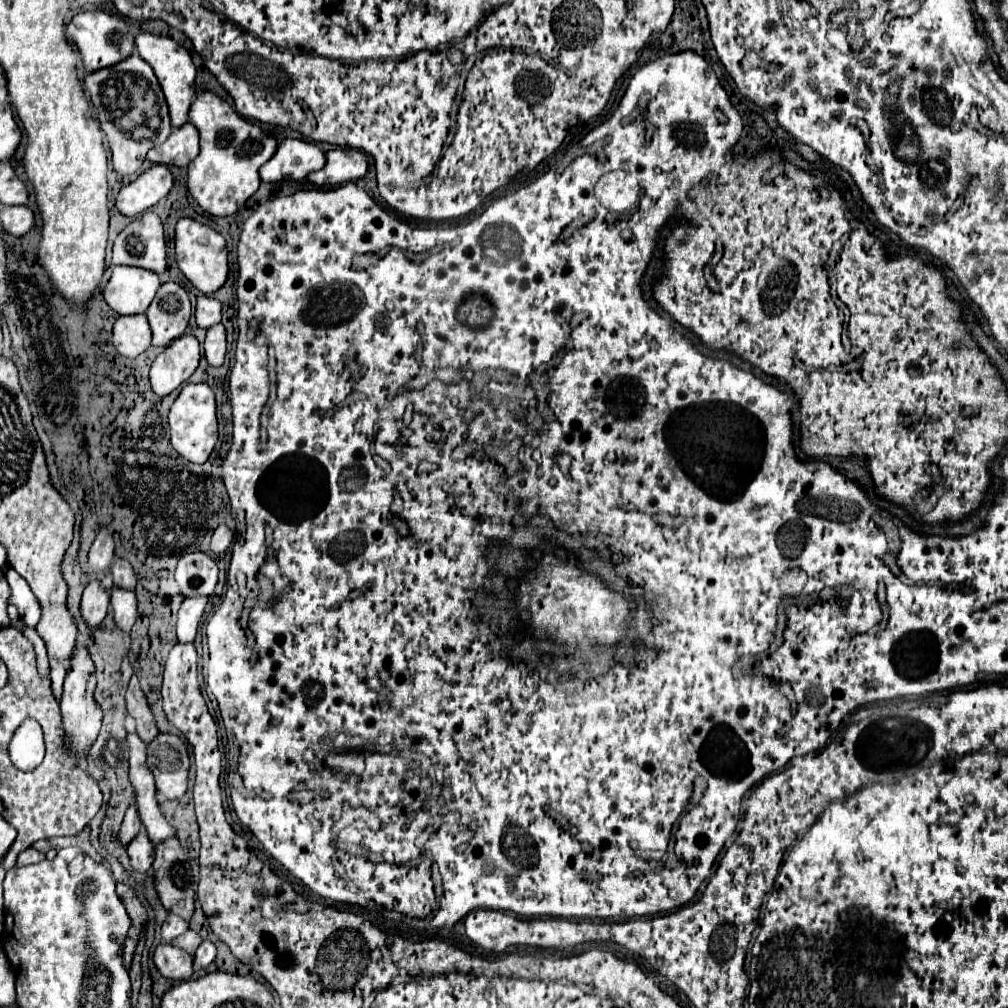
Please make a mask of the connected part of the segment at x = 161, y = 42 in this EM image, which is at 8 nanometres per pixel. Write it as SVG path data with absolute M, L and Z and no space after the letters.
M143 32L135 38L135 50L155 70L155 76L157 76L157 80L163 88L165 100L169 104L171 124L175 128L183 126L187 122L187 112L189 112L191 98L193 98L193 92L195 92L195 66L191 62L191 54L183 46L173 42L171 38L163 38L163 36L147 34L147 32Z

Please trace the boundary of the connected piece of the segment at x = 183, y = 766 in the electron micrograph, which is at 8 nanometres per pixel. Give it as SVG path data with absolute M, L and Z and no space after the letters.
M157 734L155 740L147 744L147 766L155 776L157 792L161 792L167 800L177 800L185 794L189 754L179 736Z

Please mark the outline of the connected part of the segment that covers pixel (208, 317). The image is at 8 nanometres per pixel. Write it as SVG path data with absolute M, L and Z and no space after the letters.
M199 296L195 306L195 318L199 328L211 328L221 322L221 302L211 296Z

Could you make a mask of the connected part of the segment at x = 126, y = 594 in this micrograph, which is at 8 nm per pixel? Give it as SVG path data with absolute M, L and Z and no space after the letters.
M111 588L111 606L115 610L119 628L125 628L125 632L129 632L129 628L133 626L133 622L137 618L137 598L135 598L135 592L133 590Z

